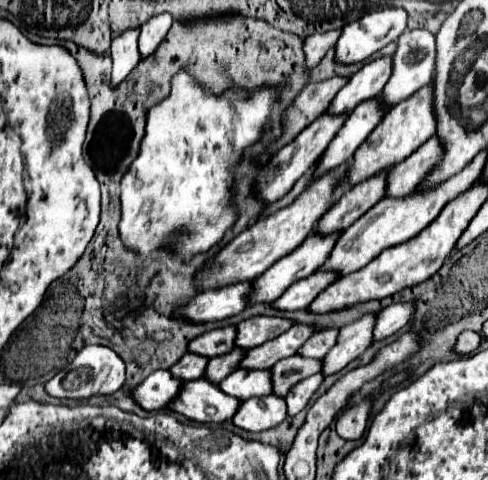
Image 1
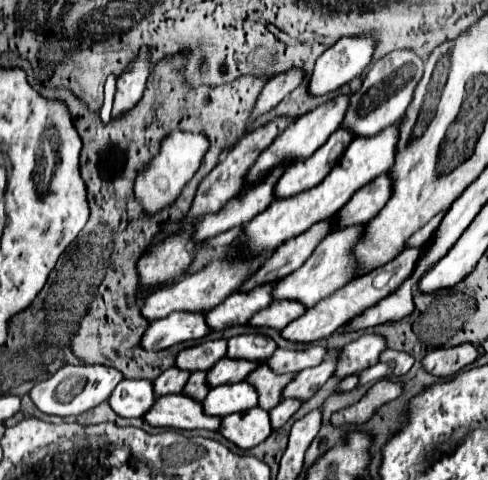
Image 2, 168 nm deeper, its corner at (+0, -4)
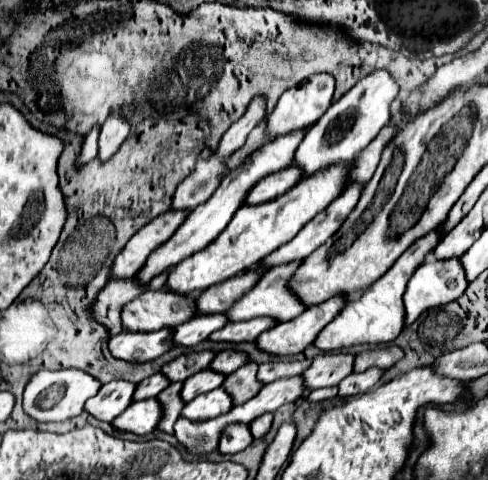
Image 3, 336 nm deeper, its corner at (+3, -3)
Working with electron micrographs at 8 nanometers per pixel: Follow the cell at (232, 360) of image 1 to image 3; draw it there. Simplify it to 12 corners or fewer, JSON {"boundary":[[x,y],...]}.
{"boundary":[[171,383],[155,399],[161,403],[157,431],[173,433],[181,409],[181,383]]}

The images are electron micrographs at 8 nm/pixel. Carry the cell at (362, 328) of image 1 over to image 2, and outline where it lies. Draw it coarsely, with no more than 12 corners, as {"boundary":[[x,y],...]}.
{"boundary":[[330,348],[322,364],[302,370],[284,398],[312,398],[334,374],[340,348]]}

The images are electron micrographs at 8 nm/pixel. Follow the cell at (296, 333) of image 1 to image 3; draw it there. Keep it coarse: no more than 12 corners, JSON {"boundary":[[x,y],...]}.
{"boundary":[[211,369],[191,375],[181,389],[189,403],[201,393],[221,387],[225,375]]}

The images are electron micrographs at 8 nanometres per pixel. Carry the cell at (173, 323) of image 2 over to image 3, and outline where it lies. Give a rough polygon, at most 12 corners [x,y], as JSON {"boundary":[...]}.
{"boundary":[[171,329],[119,333],[109,339],[115,359],[147,363],[171,349]]}

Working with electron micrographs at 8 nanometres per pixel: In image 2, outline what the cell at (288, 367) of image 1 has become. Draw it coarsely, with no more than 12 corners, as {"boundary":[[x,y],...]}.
{"boundary":[[258,366],[248,382],[258,390],[258,406],[278,406],[282,390],[296,374],[276,374]]}

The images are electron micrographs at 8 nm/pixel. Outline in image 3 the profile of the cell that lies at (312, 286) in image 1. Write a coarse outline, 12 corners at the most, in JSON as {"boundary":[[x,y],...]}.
{"boundary":[[275,321],[227,323],[211,333],[209,341],[245,343],[255,341]]}

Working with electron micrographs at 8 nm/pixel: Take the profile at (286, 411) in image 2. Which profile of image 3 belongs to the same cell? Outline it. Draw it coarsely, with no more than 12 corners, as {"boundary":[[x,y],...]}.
{"boundary":[[271,413],[251,421],[249,431],[253,439],[261,439],[269,431]]}

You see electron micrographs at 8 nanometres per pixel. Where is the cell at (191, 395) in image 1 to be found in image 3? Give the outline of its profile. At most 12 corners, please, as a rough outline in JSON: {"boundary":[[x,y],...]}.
{"boundary":[[157,399],[131,403],[111,421],[115,431],[149,435],[161,419]]}

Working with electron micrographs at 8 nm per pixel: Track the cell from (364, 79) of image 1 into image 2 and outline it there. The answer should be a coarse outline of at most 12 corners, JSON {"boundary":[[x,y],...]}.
{"boundary":[[336,94],[288,126],[246,176],[306,160],[342,126],[350,94]]}

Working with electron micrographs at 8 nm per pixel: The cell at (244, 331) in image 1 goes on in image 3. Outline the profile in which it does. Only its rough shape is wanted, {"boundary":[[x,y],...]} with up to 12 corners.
{"boundary":[[221,351],[209,363],[215,373],[237,371],[247,357],[237,351]]}

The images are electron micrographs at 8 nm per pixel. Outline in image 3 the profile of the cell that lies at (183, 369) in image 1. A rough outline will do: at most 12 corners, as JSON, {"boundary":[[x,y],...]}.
{"boundary":[[155,373],[143,379],[133,401],[151,399],[167,387],[167,377]]}

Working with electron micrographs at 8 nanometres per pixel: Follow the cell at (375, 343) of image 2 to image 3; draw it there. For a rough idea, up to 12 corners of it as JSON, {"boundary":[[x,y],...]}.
{"boundary":[[325,353],[301,373],[305,389],[339,385],[353,371],[349,353]]}

